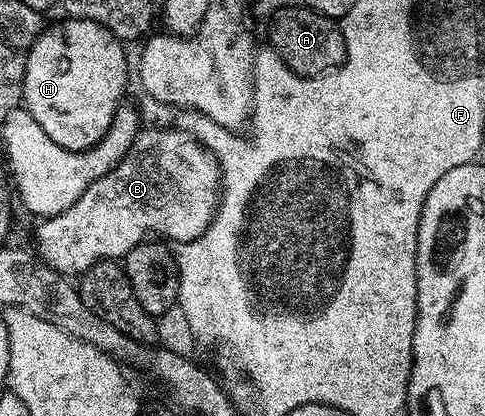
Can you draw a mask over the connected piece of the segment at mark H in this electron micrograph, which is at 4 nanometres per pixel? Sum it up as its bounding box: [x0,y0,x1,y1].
[22,17,127,151]

